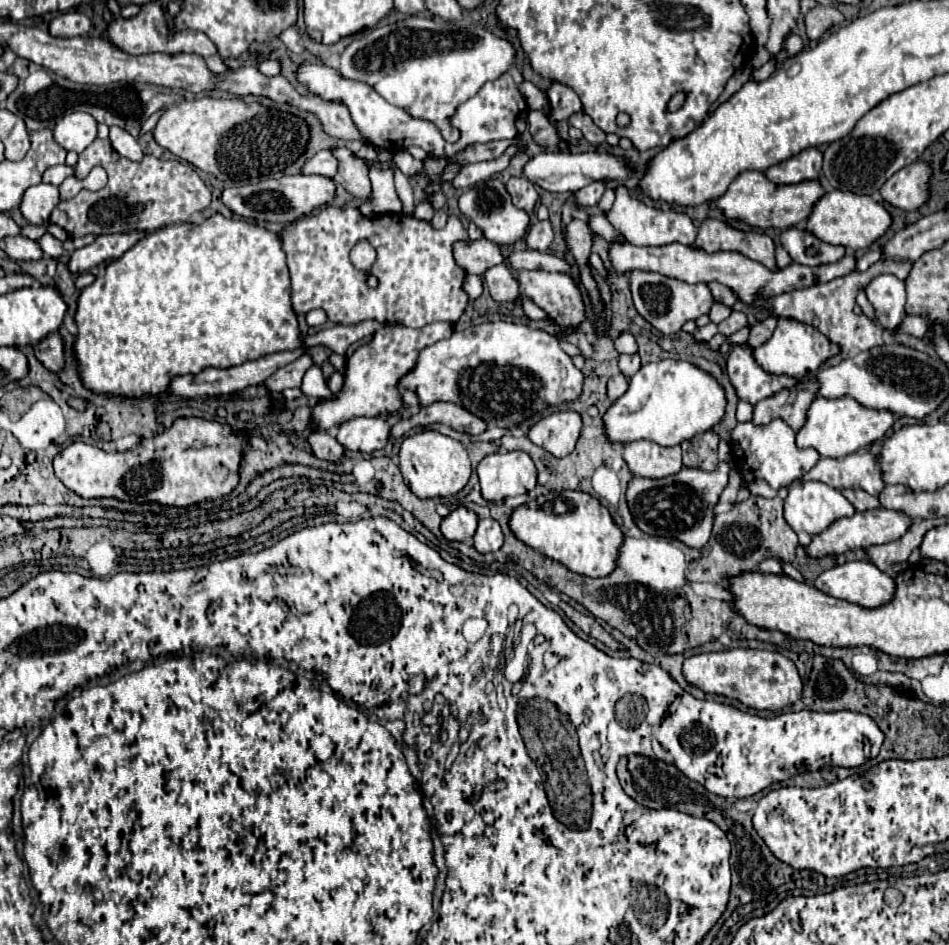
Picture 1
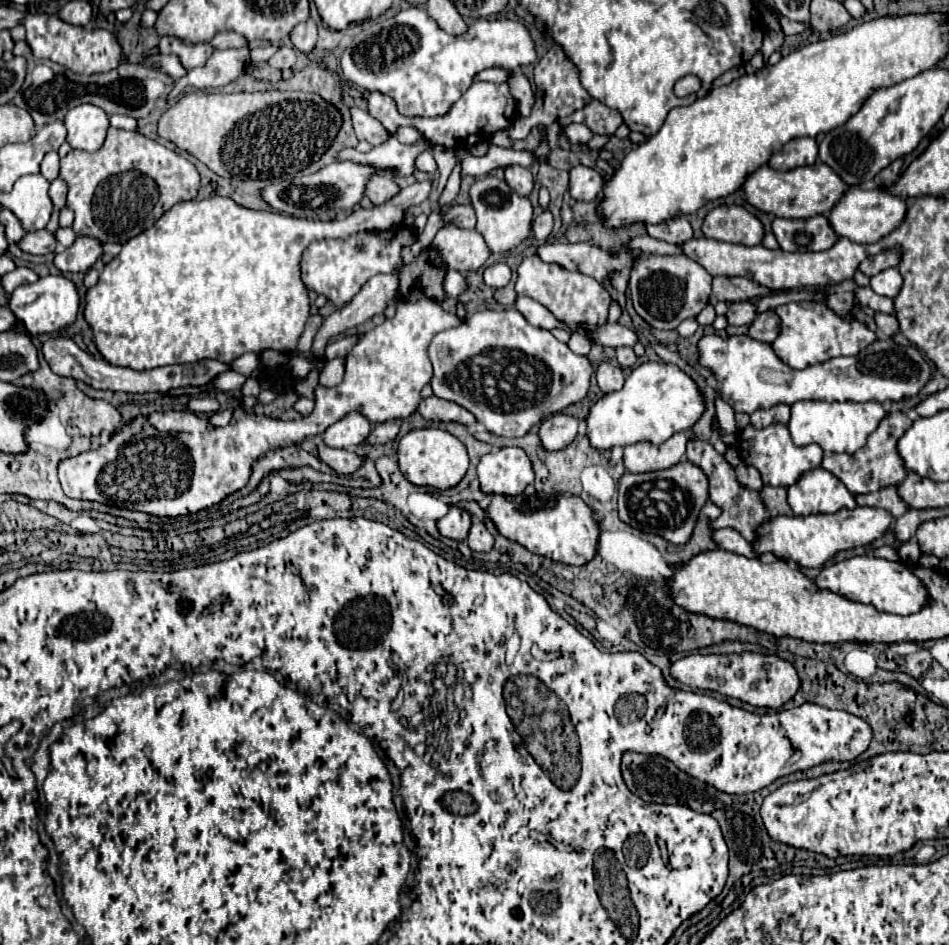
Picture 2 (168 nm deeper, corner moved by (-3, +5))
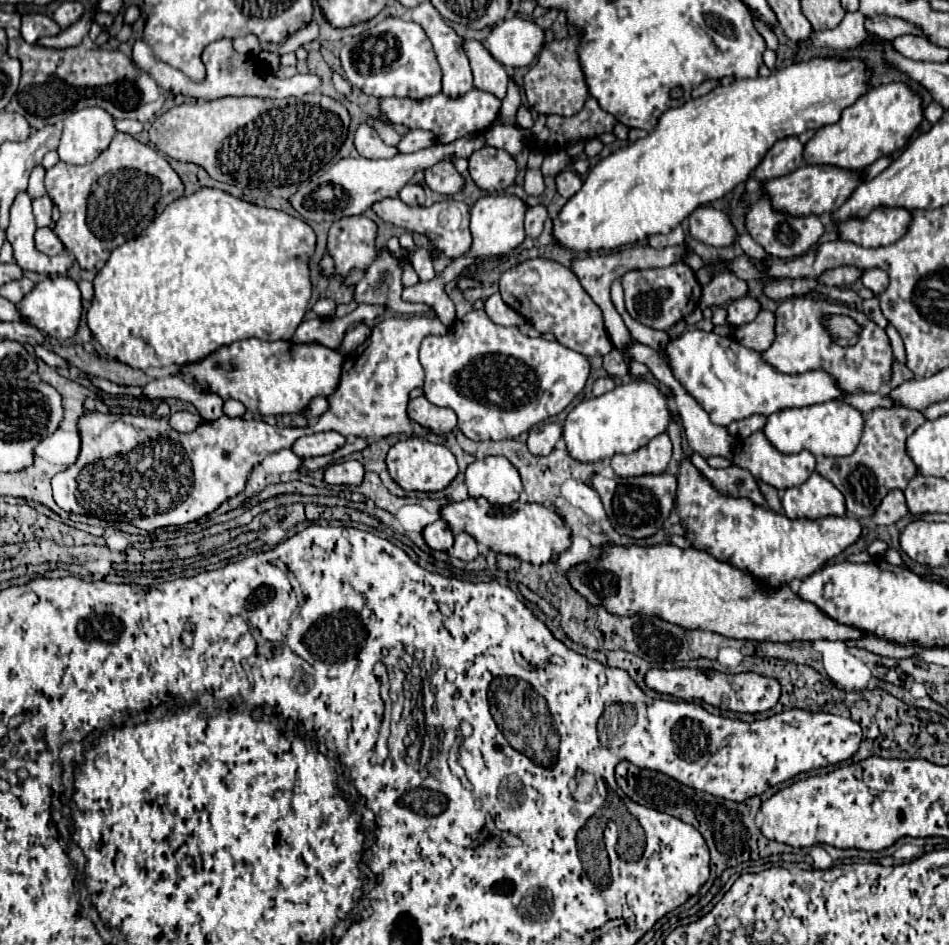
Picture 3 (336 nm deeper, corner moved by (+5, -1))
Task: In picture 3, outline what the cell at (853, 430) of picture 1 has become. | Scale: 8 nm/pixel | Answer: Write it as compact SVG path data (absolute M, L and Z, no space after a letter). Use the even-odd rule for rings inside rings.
M827 401L819 405L799 407L799 409L781 409L767 417L763 433L775 449L781 453L799 453L803 449L813 455L833 455L843 457L851 455L863 433L863 415L843 401Z

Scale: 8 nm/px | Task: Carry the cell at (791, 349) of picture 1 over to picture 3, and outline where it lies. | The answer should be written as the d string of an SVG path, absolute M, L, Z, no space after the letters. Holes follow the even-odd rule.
M793 297L781 301L781 305L775 311L777 325L775 325L775 341L773 345L763 351L763 359L775 367L781 373L807 373L807 371L825 371L833 375L837 387L845 393L853 391L865 391L865 393L877 393L883 383L891 379L891 365L893 365L893 353L889 347L889 337L885 329L875 325L871 319L865 317L863 311L831 303L825 299L815 297ZM827 313L843 313L853 317L863 329L859 335L859 343L853 347L841 347L829 339L827 329L823 327L821 319Z

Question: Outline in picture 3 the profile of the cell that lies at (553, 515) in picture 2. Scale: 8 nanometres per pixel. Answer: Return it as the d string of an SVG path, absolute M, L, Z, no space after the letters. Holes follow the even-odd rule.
M465 499L459 503L445 503L439 509L441 519L457 535L461 531L469 533L477 543L487 545L495 553L511 555L521 561L543 565L561 555L569 545L569 529L563 519L539 503L511 503L511 505L491 505L487 499Z

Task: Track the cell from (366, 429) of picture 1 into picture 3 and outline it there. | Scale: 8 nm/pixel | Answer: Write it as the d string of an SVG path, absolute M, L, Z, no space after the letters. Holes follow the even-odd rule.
M329 431L329 433L311 433L311 435L303 435L299 437L291 451L305 459L305 457L319 457L319 455L327 455L327 453L333 453L337 451L339 447L345 445L345 437L341 433L335 433L335 431Z

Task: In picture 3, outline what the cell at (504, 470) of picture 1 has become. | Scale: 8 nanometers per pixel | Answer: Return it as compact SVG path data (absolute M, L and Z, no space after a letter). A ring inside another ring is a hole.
M485 457L465 471L469 497L485 497L489 503L509 505L519 499L523 487L517 469L505 457Z

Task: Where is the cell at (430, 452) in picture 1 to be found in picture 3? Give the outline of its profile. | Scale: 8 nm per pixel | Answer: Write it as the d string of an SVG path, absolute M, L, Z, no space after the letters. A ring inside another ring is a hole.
M409 437L405 441L395 443L387 453L387 471L397 485L405 491L441 491L445 489L457 475L455 455L445 445L435 445L419 437Z

